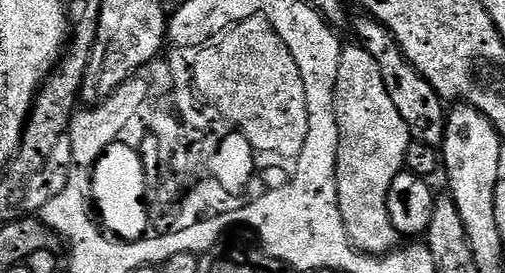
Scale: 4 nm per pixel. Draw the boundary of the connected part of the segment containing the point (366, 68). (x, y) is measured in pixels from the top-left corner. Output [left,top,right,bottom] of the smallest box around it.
[335,45,411,256]

